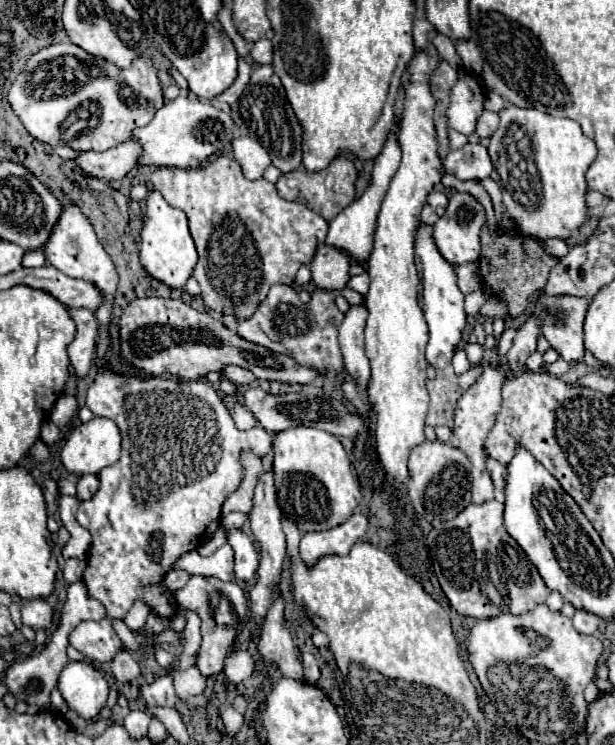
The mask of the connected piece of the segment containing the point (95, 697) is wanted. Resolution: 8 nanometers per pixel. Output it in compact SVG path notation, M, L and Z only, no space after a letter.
M69 661L59 675L59 691L73 711L91 721L105 707L109 683L91 663Z

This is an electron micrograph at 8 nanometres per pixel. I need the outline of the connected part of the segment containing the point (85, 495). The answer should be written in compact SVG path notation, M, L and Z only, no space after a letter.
M81 477L77 483L77 499L79 501L87 501L91 499L99 489L99 479L97 477Z

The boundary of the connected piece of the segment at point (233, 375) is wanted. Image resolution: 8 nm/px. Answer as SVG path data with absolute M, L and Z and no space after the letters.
M233 365L225 367L225 369L223 369L223 375L225 375L229 381L233 381L235 385L249 385L249 383L253 383L253 381L257 379L249 369L233 367Z

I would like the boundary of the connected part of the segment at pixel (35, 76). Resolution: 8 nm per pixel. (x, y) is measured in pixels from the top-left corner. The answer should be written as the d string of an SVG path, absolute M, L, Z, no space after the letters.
M57 43L29 57L25 73L15 79L9 91L9 103L13 113L37 141L49 145L69 145L77 151L107 151L133 139L133 131L137 127L145 127L165 105L165 95L157 69L145 55L135 57L129 67L117 67L101 57L89 55L75 43Z

